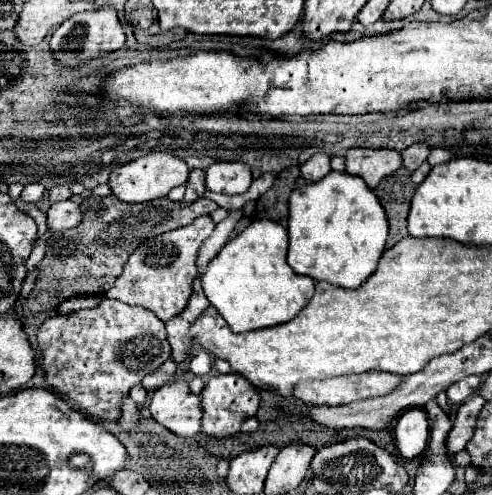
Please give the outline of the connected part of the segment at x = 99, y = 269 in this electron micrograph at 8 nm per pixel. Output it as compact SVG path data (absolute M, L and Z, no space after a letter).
M87 195L81 203L81 211L85 211L83 223L69 231L57 231L51 235L45 257L35 267L39 277L23 303L23 311L55 311L65 299L77 295L105 295L121 275L127 257L135 251L137 245L155 235L189 225L197 217L211 215L215 209L219 209L219 205L203 197L193 203L171 201L169 197L161 197L149 203L123 203L115 199L115 195Z

